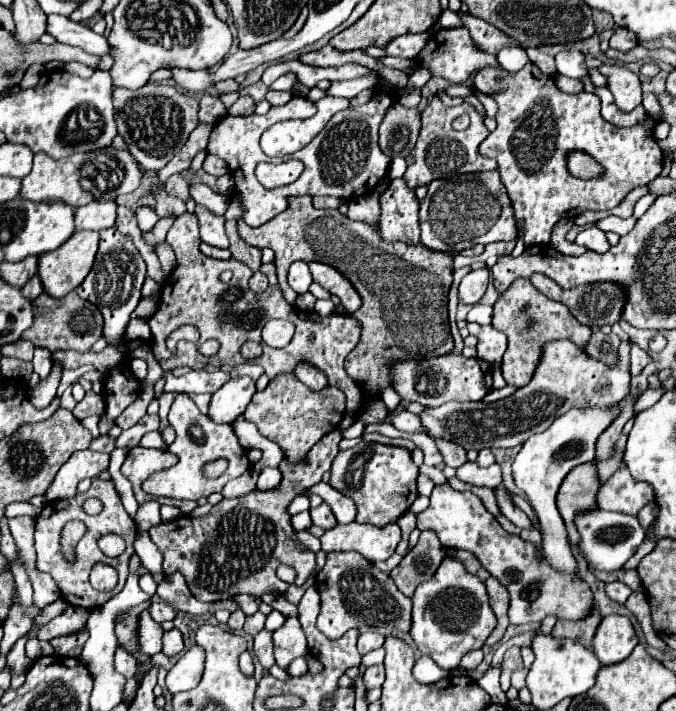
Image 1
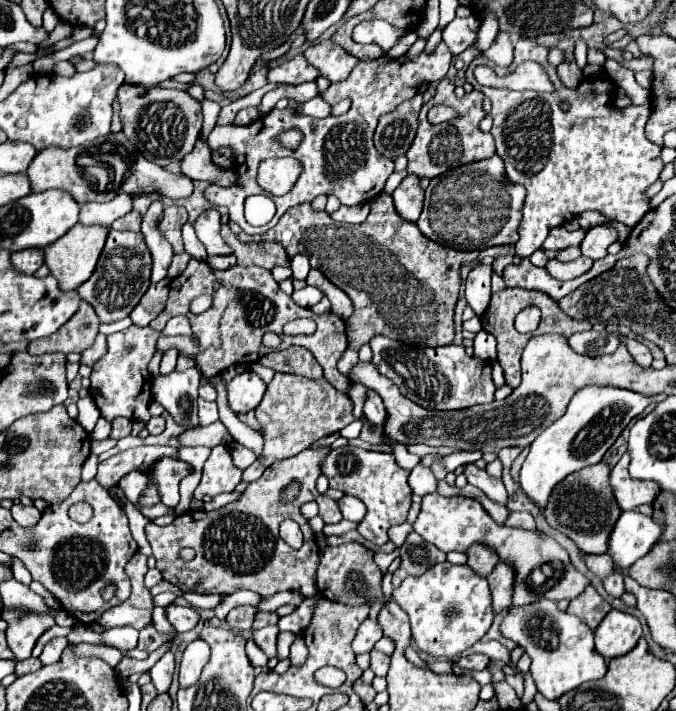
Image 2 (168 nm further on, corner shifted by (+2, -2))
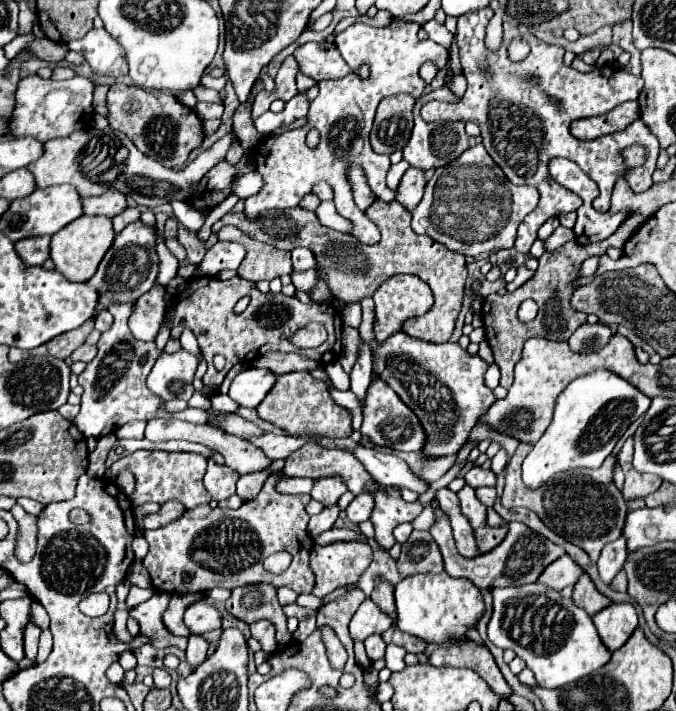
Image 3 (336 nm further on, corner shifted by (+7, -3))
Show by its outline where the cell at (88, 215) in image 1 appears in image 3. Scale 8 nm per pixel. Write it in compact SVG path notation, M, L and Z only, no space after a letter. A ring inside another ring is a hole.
M106 192L104 196L84 198L82 200L86 216L106 216L114 218L126 210L126 196L122 192Z

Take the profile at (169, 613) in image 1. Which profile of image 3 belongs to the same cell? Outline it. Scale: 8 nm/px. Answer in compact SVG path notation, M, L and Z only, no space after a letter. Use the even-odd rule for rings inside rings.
M196 602L184 612L184 624L192 634L204 634L208 630L220 628L220 614L212 604Z

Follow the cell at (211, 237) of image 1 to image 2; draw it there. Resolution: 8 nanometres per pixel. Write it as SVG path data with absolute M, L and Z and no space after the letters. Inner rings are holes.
M207 211L195 221L195 231L199 241L205 245L209 255L231 255L233 249L223 241L219 233L221 217L217 211Z

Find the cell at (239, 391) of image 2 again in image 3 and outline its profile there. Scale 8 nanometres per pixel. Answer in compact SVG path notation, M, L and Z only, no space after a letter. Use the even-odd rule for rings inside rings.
M248 368L232 380L228 396L238 406L256 408L270 392L274 382L276 382L276 376L272 376L272 372L266 372L262 368Z

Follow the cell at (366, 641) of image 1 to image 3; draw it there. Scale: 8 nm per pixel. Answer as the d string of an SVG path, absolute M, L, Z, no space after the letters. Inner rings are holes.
M366 598L350 622L350 636L354 642L364 642L368 636L382 634L390 626L392 620L388 620L388 616L384 616L384 612L380 612L380 608L376 608L370 598Z

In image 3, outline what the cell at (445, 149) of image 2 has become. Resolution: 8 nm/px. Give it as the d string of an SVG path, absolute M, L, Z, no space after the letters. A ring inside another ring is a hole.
M440 86L438 90L432 90L424 96L420 96L416 100L416 106L414 106L414 130L412 130L412 136L408 140L408 144L404 146L402 154L404 154L404 160L412 166L412 168L418 168L418 170L432 170L432 168L440 168L440 166L446 166L450 164L452 160L456 160L464 150L476 146L476 144L482 144L482 136L468 136L466 130L464 130L464 122L436 122L436 124L426 124L422 118L420 118L420 108L430 102L430 100L444 100L444 102L450 102L450 104L456 104L460 98L452 94L452 90L448 86Z

